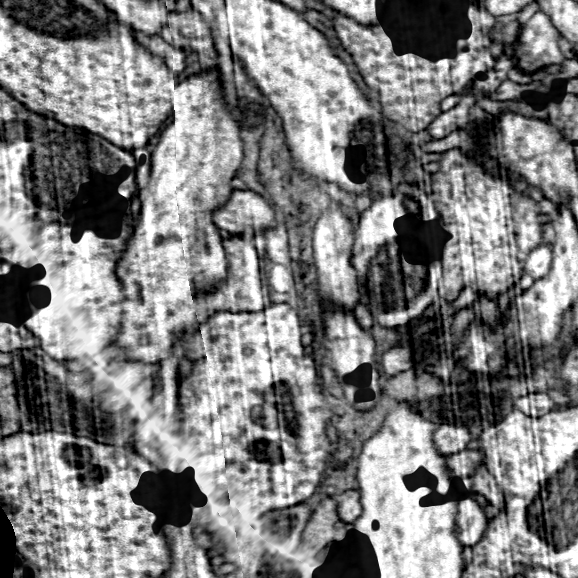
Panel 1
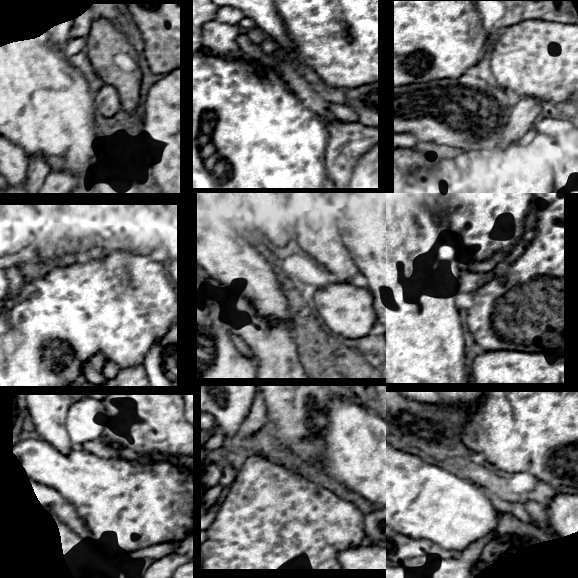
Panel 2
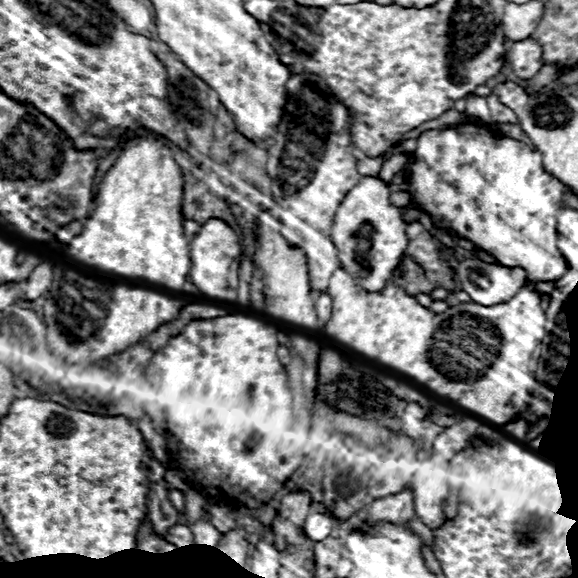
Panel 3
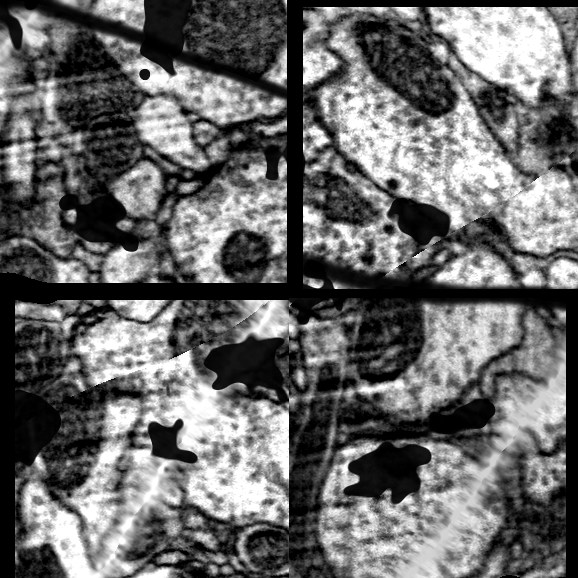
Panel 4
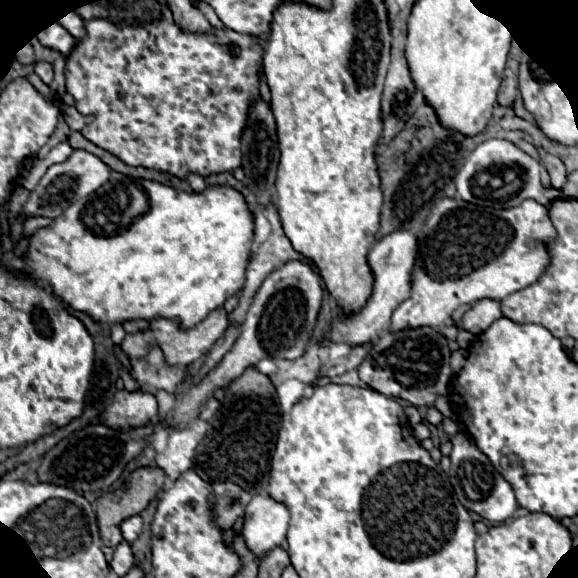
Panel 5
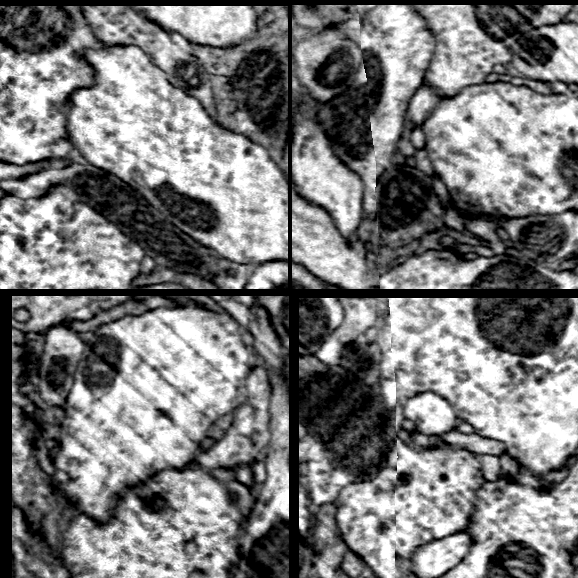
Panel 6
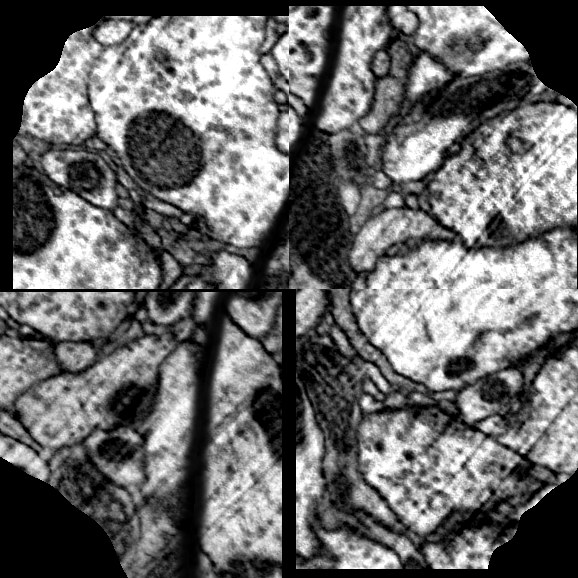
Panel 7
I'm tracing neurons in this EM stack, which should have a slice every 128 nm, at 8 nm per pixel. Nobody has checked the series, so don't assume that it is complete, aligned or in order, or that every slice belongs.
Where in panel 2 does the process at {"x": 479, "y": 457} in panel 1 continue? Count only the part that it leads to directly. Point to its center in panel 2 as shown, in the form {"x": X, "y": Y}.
{"x": 36, "y": 170}

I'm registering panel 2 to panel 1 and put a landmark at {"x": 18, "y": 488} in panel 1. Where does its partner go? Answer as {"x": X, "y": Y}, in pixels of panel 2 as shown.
{"x": 466, "y": 13}

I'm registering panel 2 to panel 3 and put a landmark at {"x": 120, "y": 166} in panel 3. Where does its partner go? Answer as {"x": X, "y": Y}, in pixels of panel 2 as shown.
{"x": 450, "y": 344}

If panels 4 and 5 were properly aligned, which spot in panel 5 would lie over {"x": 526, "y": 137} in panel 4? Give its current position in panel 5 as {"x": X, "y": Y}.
{"x": 395, "y": 162}

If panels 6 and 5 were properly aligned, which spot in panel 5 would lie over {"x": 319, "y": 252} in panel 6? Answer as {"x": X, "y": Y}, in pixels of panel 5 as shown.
{"x": 346, "y": 302}

